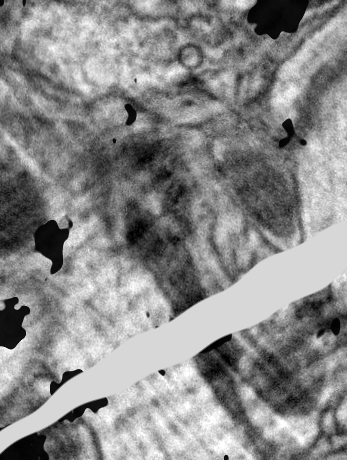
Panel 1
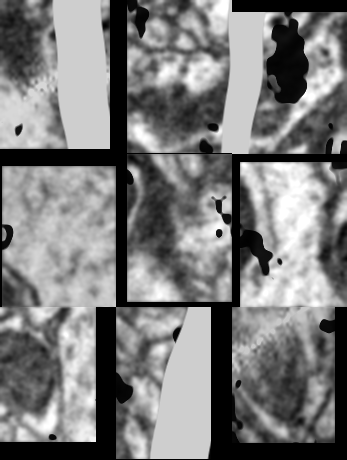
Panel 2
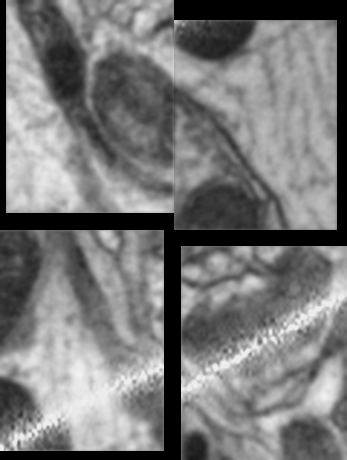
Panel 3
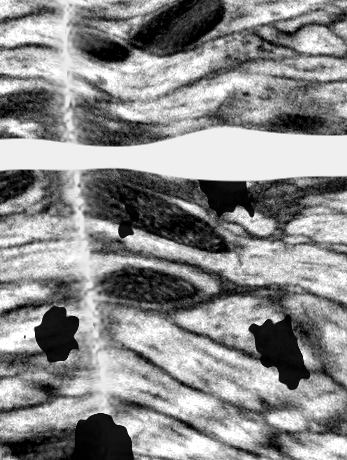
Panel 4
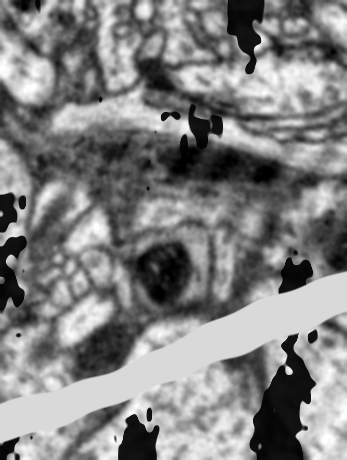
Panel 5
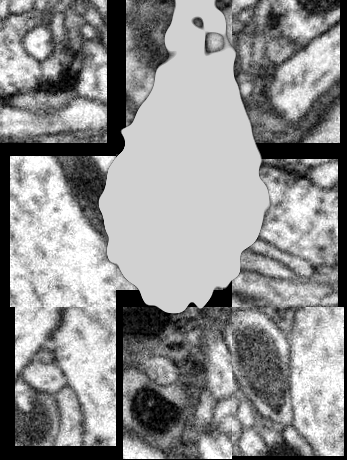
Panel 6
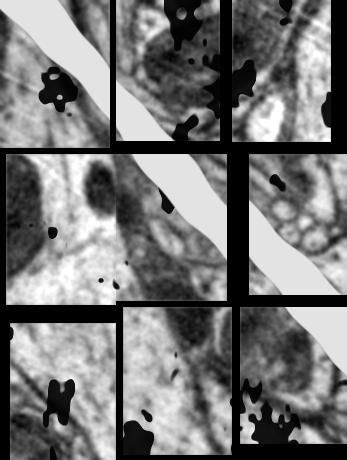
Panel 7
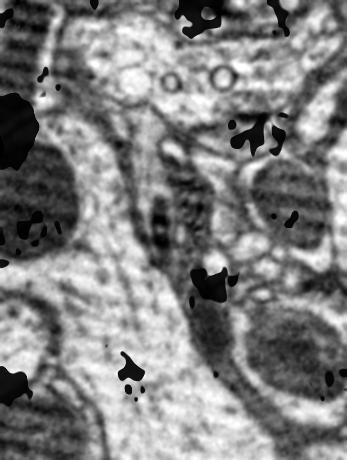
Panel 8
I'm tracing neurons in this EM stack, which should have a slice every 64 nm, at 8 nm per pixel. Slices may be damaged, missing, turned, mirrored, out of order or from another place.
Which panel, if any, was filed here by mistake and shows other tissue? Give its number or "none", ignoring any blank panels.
4

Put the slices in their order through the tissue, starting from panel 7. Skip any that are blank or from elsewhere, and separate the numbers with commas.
7, 3, 2, 8, 1, 6, 5

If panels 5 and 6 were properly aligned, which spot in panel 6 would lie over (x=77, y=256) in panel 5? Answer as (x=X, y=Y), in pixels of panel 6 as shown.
(x=237, y=410)

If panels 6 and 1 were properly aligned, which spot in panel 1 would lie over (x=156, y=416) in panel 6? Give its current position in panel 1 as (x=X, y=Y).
(x=153, y=248)

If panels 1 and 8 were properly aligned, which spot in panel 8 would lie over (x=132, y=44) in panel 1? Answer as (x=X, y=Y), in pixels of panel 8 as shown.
(x=167, y=63)

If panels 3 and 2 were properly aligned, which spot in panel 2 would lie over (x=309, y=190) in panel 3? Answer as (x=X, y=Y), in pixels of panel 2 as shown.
(x=70, y=278)

